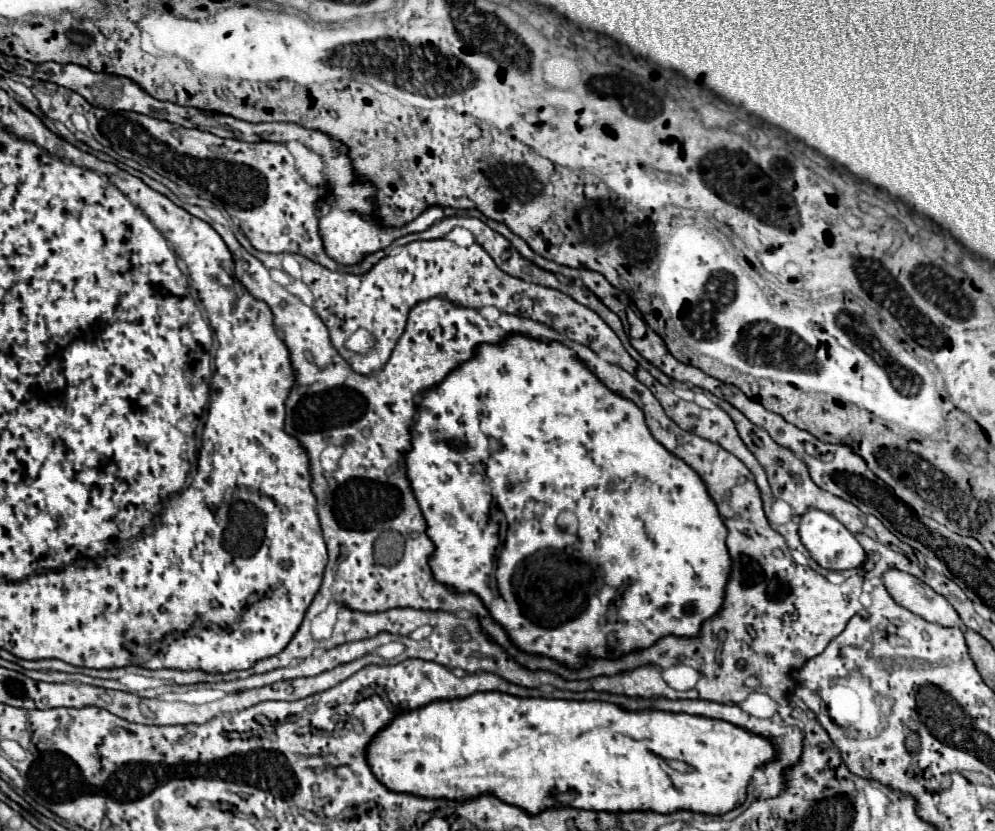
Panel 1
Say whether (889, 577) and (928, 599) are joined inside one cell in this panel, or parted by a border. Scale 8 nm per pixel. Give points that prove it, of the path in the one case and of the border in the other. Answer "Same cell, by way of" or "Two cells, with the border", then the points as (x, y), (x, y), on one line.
Same cell, by way of (910, 592)

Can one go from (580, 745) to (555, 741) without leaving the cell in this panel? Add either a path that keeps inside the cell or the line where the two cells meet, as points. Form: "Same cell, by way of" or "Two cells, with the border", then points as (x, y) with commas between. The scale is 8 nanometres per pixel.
Same cell, by way of (567, 749)

